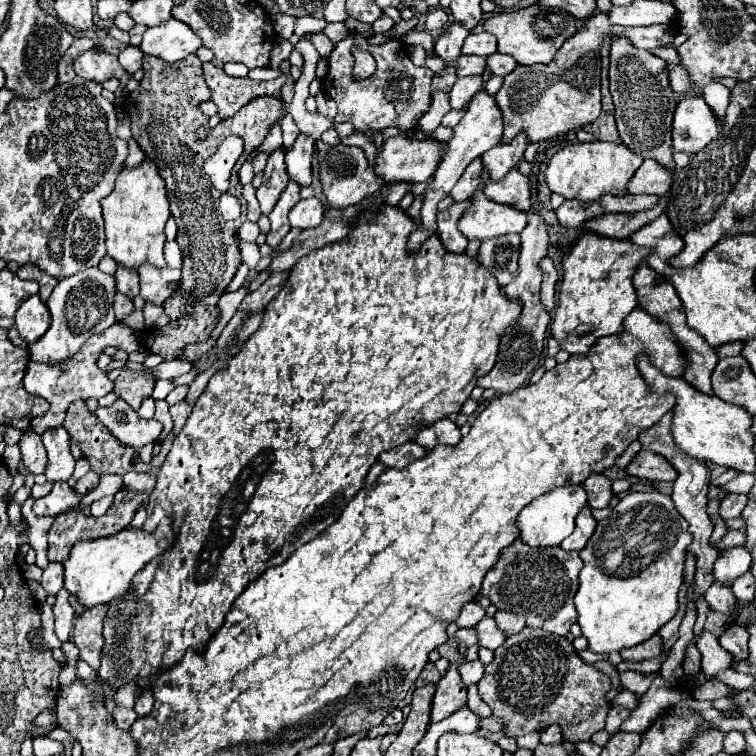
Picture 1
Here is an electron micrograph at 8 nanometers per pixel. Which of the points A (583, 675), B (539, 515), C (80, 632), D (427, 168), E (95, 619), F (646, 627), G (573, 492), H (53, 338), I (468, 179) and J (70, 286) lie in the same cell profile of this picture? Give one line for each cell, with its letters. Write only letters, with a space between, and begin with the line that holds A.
A
B G
C E
D
F
H J
I

